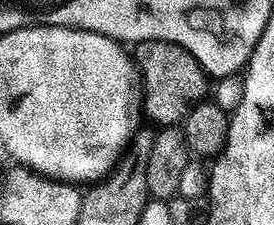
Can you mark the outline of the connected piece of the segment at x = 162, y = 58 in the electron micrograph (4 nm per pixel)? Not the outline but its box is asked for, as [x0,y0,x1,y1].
[132,41,208,127]

